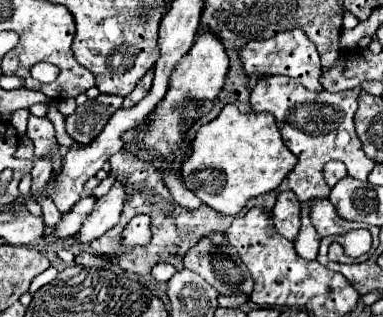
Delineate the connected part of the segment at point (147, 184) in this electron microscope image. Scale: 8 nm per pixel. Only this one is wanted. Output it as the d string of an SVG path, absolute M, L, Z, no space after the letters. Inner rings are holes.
M137 145L138 151L136 155L120 151L114 157L110 157L110 173L116 177L116 181L124 181L126 183L126 201L124 201L124 209L120 215L120 221L106 231L102 237L98 237L96 241L90 243L90 249L98 255L110 255L114 257L116 265L128 273L136 273L136 275L148 275L150 269L156 263L170 263L174 265L178 271L184 269L184 255L188 253L188 247L194 245L194 241L200 241L202 237L214 233L214 231L226 231L230 227L230 217L222 215L214 209L210 209L208 205L200 205L198 209L184 209L178 207L172 197L170 191L166 189L164 181L162 181L162 173L158 173L158 169L152 167L152 151L148 151L144 145ZM136 215L148 215L152 219L150 223L150 231L152 231L152 241L148 245L136 245L136 247L122 247L120 245L120 233L124 231L124 227L130 223L132 217Z

